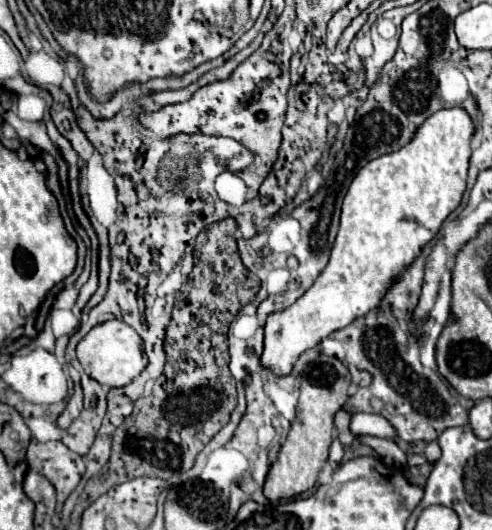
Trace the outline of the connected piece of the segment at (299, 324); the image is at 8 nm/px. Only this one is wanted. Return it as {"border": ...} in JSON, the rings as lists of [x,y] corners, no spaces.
{"border":[[[454,106],[438,110],[422,122],[422,126],[416,130],[406,146],[402,146],[398,152],[380,156],[358,170],[342,204],[340,230],[330,254],[330,262],[320,272],[316,282],[292,306],[272,312],[266,318],[264,350],[260,354],[260,362],[264,368],[268,368],[274,376],[288,376],[300,354],[316,348],[328,334],[348,326],[360,316],[366,316],[378,306],[390,282],[412,264],[420,248],[436,236],[446,216],[460,204],[462,192],[466,190],[472,134],[474,122],[464,108]]]}

